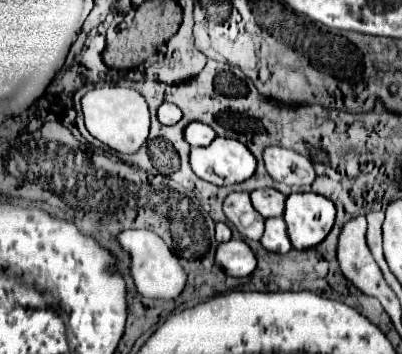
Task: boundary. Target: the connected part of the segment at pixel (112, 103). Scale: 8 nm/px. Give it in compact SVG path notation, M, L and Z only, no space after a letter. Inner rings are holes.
M119 85L91 89L81 99L81 105L83 105L87 131L95 139L105 143L107 147L111 147L119 153L135 153L147 141L151 115L149 115L145 97L141 97L141 93L137 93L135 89L127 89L127 87L119 87Z

